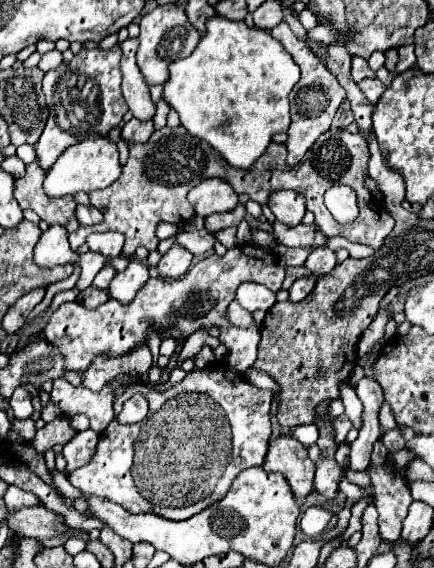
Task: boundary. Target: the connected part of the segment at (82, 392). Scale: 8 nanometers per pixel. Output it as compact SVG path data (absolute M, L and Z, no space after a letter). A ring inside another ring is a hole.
M119 375L111 383L107 383L99 393L93 393L91 389L85 387L73 387L67 379L57 379L53 381L53 391L51 391L51 401L55 401L67 417L83 413L91 421L91 429L95 433L103 433L109 421L115 419L113 413L113 399L115 391L121 385L131 385L139 381L137 375Z

